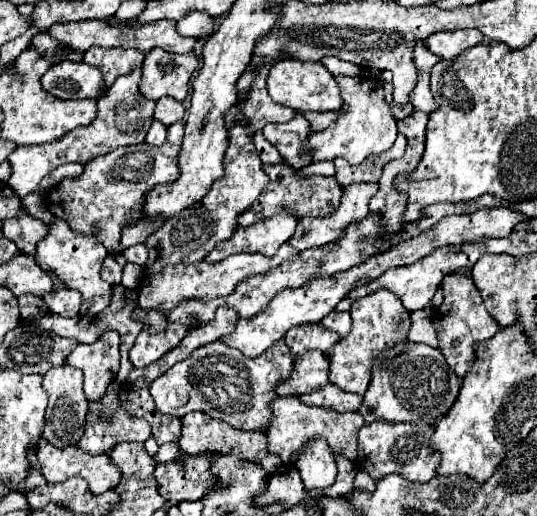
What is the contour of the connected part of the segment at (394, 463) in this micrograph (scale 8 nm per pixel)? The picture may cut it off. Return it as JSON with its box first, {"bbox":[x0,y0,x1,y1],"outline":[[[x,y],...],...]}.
{"bbox":[357,421,439,483],"outline":[[[373,421],[369,425],[363,425],[359,431],[359,455],[357,463],[369,473],[373,481],[383,479],[389,473],[403,475],[409,481],[415,483],[427,483],[429,479],[435,477],[435,467],[439,465],[439,455],[429,449],[433,427],[425,423],[385,423],[385,421]]]}

